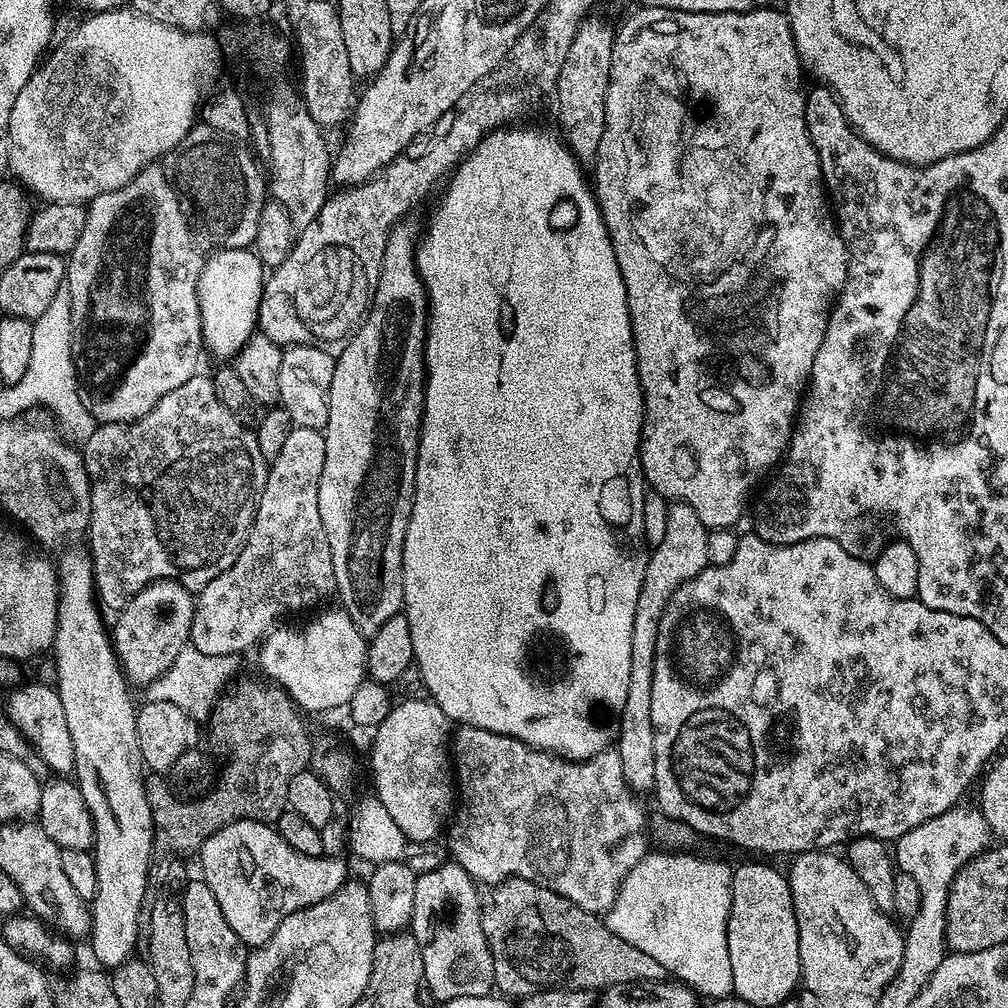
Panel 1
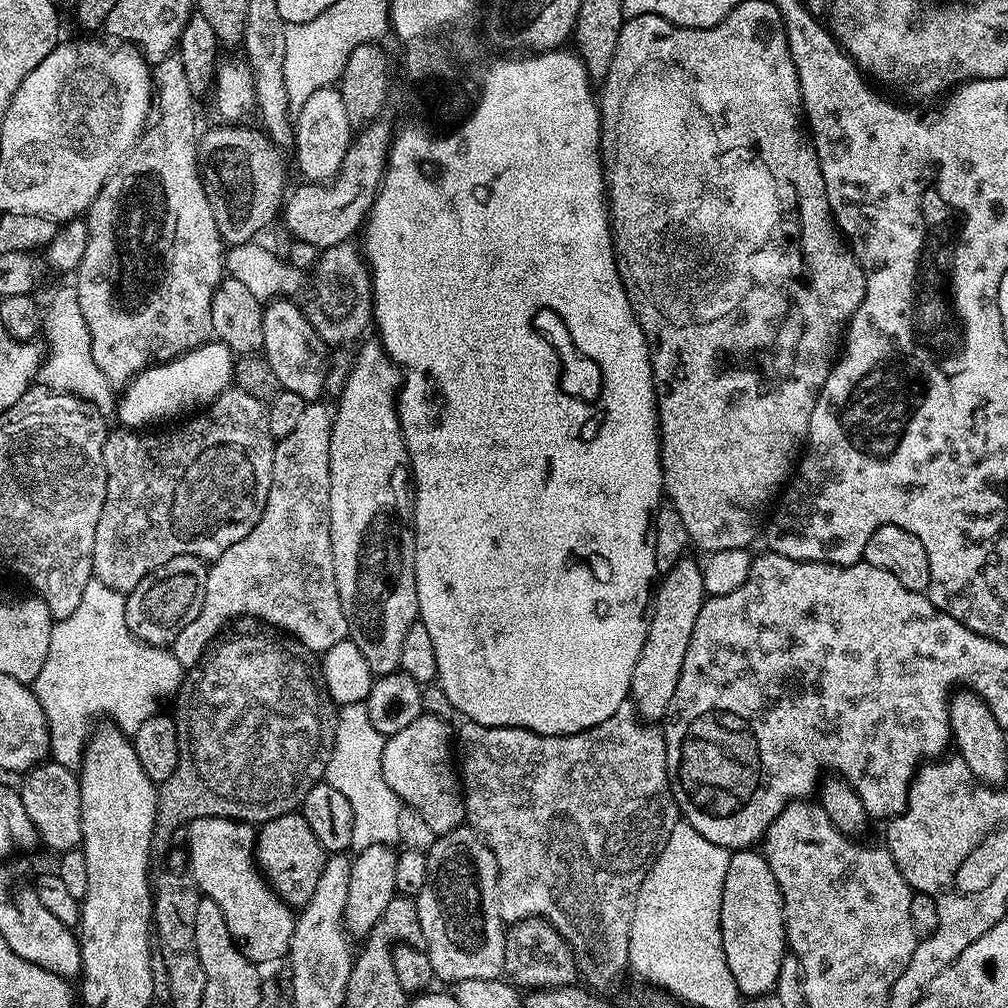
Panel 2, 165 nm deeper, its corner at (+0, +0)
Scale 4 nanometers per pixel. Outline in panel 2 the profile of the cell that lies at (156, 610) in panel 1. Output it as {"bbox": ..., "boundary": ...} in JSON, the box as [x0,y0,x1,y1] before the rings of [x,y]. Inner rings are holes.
{"bbox":[124,556,208,646],"boundary":[[[175,556],[162,566],[158,566],[134,590],[127,593],[124,601],[124,617],[126,626],[144,644],[157,646],[171,645],[178,634],[194,618],[198,618],[198,610],[202,610],[202,598],[206,598],[206,578],[208,568],[205,561],[197,556]]]}

